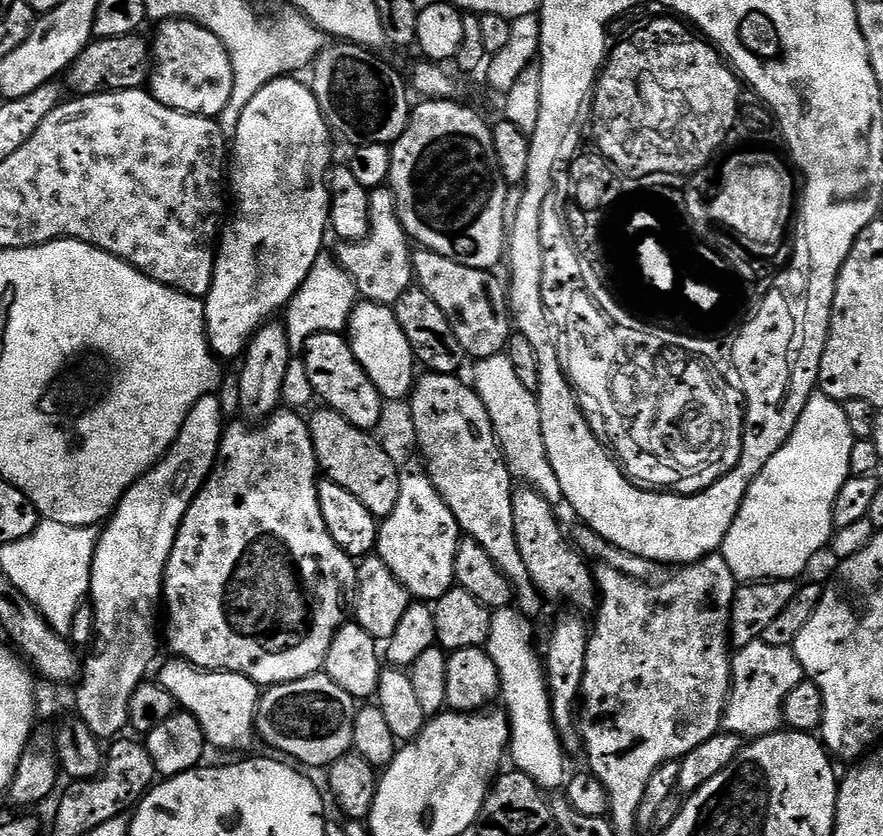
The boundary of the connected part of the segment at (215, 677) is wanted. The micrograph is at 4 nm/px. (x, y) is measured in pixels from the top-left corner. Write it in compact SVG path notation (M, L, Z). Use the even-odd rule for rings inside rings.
M172 658L169 659L169 661L169 664L161 670L160 676L158 676L158 682L166 690L170 690L170 694L176 699L177 705L179 705L179 707L183 709L183 711L189 712L190 715L200 723L200 725L202 726L202 730L204 731L205 741L207 741L207 743L211 745L211 747L213 744L214 747L225 748L225 750L228 752L240 752L236 754L247 753L244 751L246 751L252 743L257 743L258 740L258 733L256 731L256 708L260 704L260 697L262 695L261 689L250 678L246 678L245 676L243 676L242 674L238 674L237 672L210 672L207 668L197 668L196 665L189 664L187 660L182 660L179 658Z

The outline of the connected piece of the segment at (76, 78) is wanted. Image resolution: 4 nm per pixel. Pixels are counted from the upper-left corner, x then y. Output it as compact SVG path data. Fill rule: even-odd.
M133 34L122 38L93 39L82 50L82 54L74 61L66 73L68 88L73 97L93 96L103 92L121 92L144 88L150 80L152 66L152 50L143 35Z

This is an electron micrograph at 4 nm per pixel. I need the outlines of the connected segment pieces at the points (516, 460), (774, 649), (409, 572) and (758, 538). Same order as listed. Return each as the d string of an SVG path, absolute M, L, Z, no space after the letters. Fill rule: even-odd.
M506 354L475 361L474 367L476 393L480 395L490 414L490 422L496 431L496 441L500 443L500 455L508 464L513 477L542 494L542 498L549 500L552 505L559 505L564 500L564 495L562 486L558 486L558 474L554 474L554 466L550 466L550 458L546 454L537 393L522 386L522 381L514 371L514 366L510 366L510 358Z
M762 638L739 649L732 659L732 690L721 720L721 729L742 738L759 739L783 727L786 695L805 679L793 647L770 646Z
M419 459L416 460L399 465L398 502L394 502L394 510L379 521L375 555L390 566L390 574L394 574L394 578L406 586L413 601L435 602L456 584L454 562L462 533L454 514L450 514L450 506L446 506L442 494L438 494L427 467Z
M813 394L806 402L790 438L762 466L754 482L742 498L742 506L730 526L722 545L726 566L740 582L767 582L769 580L796 580L808 568L808 563L829 547L834 535L832 507L838 490L852 475L850 450L856 437L846 422L846 410L839 400L831 400L823 394Z

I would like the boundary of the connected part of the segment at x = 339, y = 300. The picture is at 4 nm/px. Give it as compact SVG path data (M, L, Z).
M322 254L306 274L300 289L292 295L286 315L286 327L288 330L288 341L293 353L300 354L304 351L304 341L307 337L323 332L343 333L348 326L348 320L352 317L352 311L358 303L356 283L346 274L346 270L340 265L335 255Z

